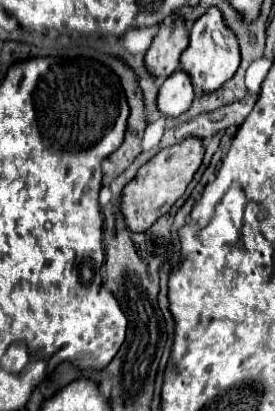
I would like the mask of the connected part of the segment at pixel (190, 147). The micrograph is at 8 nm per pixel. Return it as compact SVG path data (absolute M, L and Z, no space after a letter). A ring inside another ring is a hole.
M187 137L177 145L161 149L153 159L149 159L135 175L131 183L125 185L121 197L121 209L131 231L145 231L149 229L159 217L169 213L173 203L185 193L187 185L191 183L195 171L201 165L205 147L199 137Z

